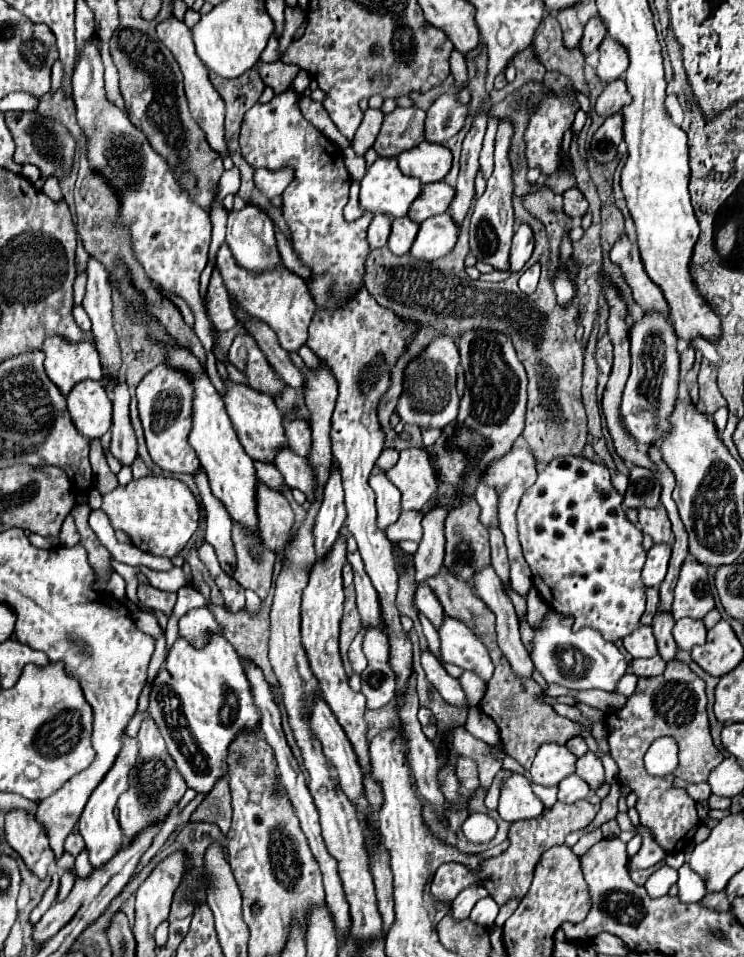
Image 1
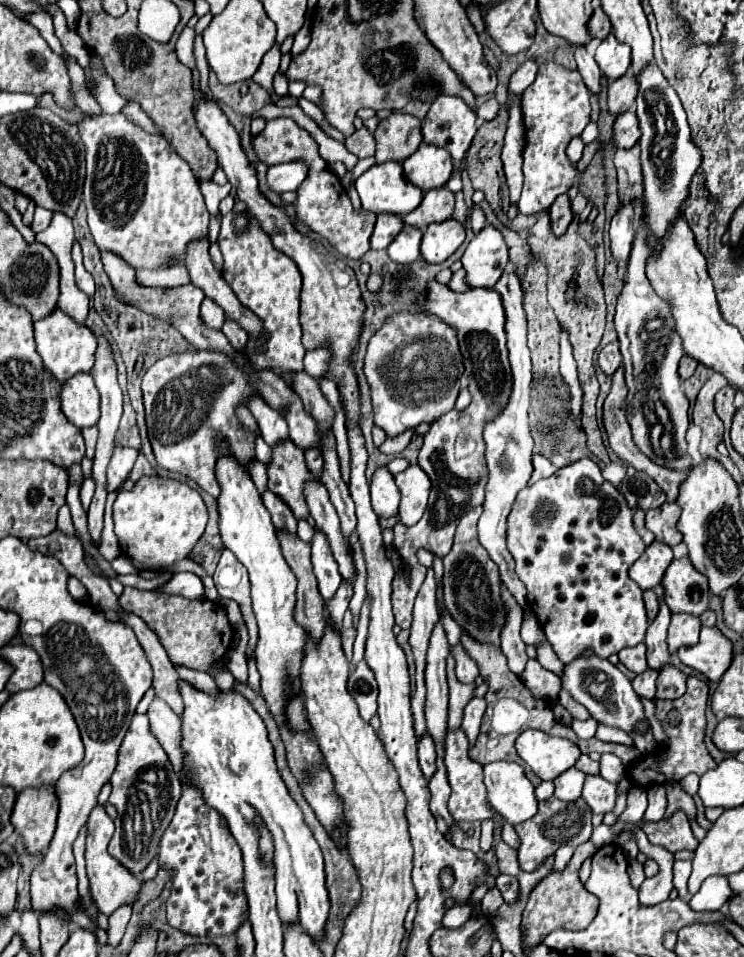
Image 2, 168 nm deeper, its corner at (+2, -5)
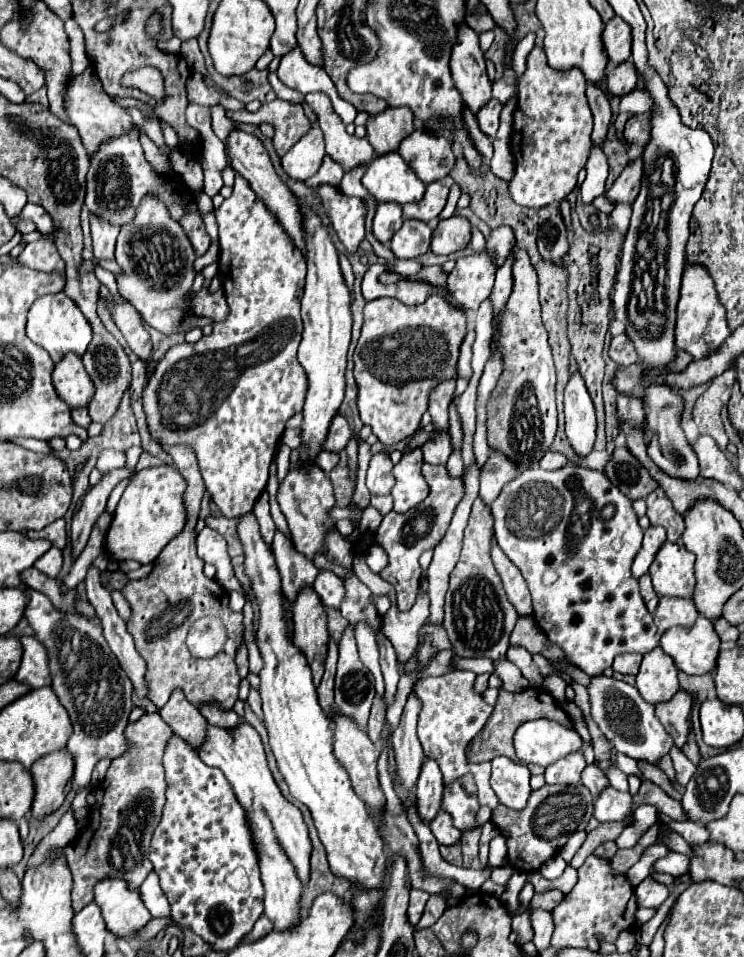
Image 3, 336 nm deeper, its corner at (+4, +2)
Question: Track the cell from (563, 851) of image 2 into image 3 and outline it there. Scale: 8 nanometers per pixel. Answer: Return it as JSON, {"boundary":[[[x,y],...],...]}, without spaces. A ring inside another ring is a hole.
{"boundary":[[[557,854],[557,856],[553,856],[551,860],[547,860],[547,862],[541,866],[541,874],[543,874],[547,880],[555,880],[555,878],[559,878],[559,874],[563,874],[565,868],[567,868],[565,860]]]}

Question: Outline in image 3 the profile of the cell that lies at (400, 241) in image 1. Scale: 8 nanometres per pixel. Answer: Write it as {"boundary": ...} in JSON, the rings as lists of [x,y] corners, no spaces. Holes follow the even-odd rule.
{"boundary":[[[405,218],[403,226],[399,228],[399,232],[391,238],[391,250],[395,254],[395,258],[419,258],[421,254],[425,254],[429,250],[431,244],[431,226],[421,222],[421,220],[411,220]]]}

